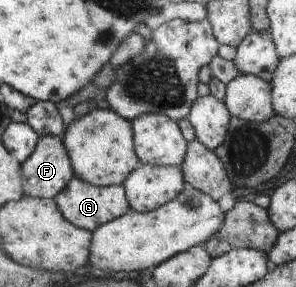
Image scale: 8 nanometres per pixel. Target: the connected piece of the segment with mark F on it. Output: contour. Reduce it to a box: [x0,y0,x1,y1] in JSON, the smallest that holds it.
[20,136,75,199]

